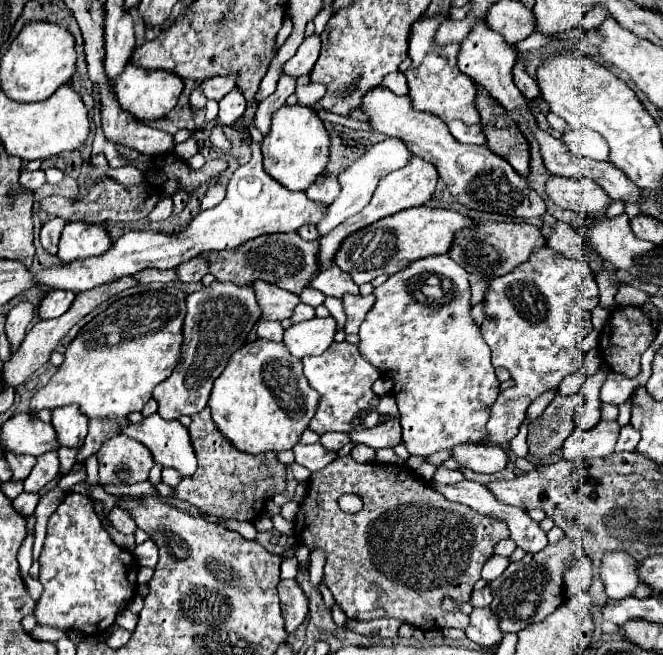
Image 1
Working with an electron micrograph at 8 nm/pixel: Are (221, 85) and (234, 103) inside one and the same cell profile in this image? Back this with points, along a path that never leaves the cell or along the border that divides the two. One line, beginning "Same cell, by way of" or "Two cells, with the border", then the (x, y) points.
Two cells, with the border (219, 101), (222, 100), (222, 98), (224, 98), (226, 94), (229, 94), (232, 90), (235, 90), (237, 87)

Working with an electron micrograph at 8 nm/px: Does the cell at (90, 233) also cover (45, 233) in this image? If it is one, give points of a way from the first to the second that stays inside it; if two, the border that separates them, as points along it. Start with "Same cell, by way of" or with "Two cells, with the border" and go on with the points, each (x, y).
Two cells, with the border (56, 255), (58, 253), (58, 244), (62, 235), (62, 230), (64, 230), (67, 223)

